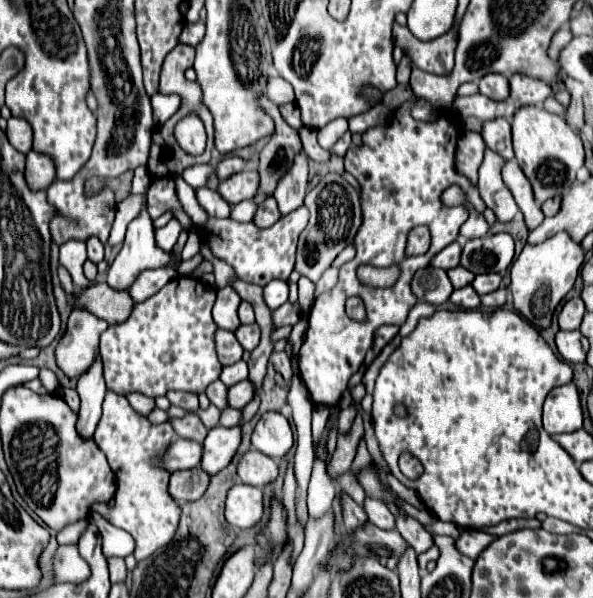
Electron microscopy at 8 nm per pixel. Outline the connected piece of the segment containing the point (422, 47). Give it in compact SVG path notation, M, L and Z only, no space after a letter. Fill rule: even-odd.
M394 22L392 36L400 48L406 48L410 52L418 68L440 74L440 76L448 76L448 72L452 72L454 48L456 48L456 38L458 38L456 30L450 30L444 36L438 36L438 40L418 42L414 36L410 36L410 32L404 26Z

